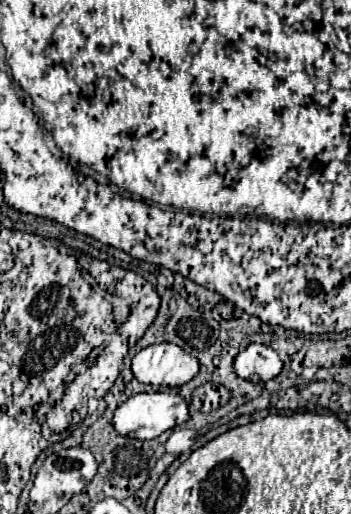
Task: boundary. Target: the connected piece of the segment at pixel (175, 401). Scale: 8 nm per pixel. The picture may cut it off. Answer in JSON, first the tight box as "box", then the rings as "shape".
{"box":[114,393,190,439],"shape":[[[138,393],[132,395],[126,403],[122,403],[116,413],[114,413],[114,427],[120,435],[132,437],[132,439],[154,439],[158,435],[162,435],[164,431],[172,429],[174,425],[182,425],[190,419],[188,413],[188,405],[180,395],[172,395],[172,393]]]}

